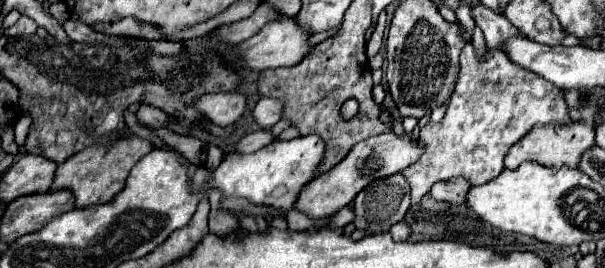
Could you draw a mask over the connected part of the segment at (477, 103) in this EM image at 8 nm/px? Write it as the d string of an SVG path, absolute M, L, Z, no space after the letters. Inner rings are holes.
M465 43L461 51L459 81L447 113L439 123L427 123L421 129L419 145L423 145L423 155L401 171L411 185L413 203L417 203L437 181L465 177L471 185L481 185L483 181L497 177L507 151L533 127L549 123L565 125L567 121L569 105L561 89L513 63L503 51L487 51L485 57L479 59L475 47Z

